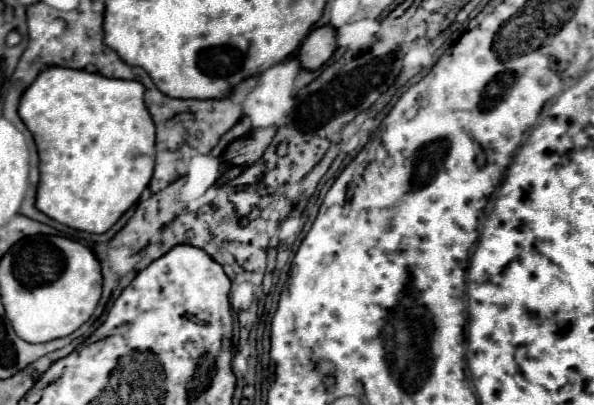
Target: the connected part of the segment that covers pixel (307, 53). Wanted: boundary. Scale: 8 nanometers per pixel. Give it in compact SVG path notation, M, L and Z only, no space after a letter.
M329 25L317 27L301 43L297 59L299 59L303 69L315 71L315 69L319 69L321 65L325 65L331 59L335 47L337 47L335 31Z

